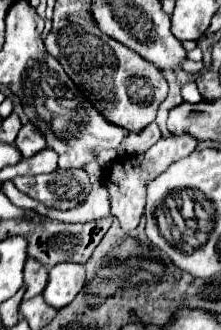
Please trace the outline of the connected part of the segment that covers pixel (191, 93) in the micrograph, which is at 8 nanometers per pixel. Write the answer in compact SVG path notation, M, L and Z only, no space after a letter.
M191 81L183 87L183 99L189 103L198 103L202 100L202 96L197 89L197 84L195 81Z

